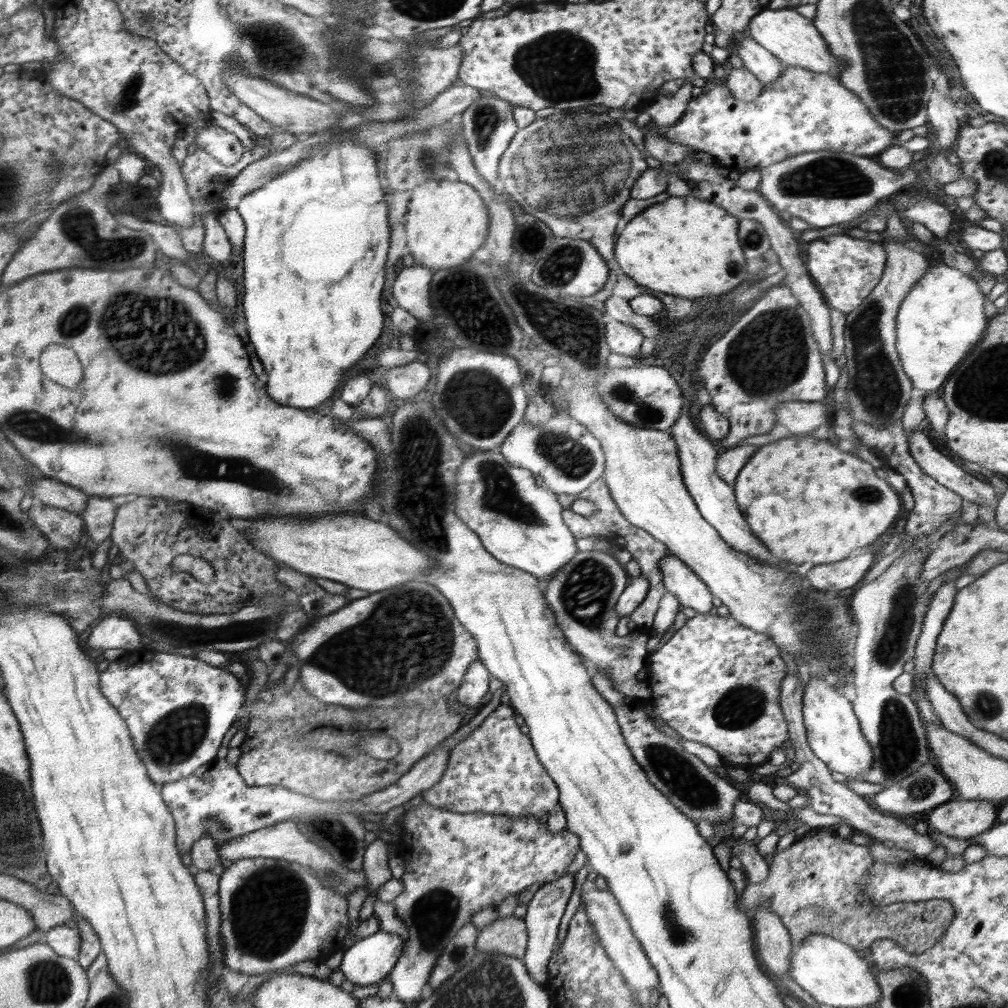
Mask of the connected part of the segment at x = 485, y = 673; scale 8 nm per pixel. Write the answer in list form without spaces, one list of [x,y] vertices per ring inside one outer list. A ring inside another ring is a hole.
[[[476,659],[468,668],[460,689],[457,689],[456,698],[461,705],[466,704],[468,710],[478,711],[482,705],[484,694],[489,691],[490,672]]]

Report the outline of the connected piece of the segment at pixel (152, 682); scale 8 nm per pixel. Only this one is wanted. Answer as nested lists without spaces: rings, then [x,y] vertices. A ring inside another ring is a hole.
[[[162,650],[150,654],[148,658],[139,656],[142,658],[140,662],[105,663],[100,687],[124,717],[150,780],[162,786],[192,775],[216,758],[224,734],[237,720],[236,716],[243,706],[245,688],[230,671],[200,661],[196,656],[170,654]]]

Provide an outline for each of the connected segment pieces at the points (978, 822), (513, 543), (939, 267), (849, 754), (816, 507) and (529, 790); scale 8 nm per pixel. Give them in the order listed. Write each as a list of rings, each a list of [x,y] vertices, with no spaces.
[[[952,799],[933,809],[928,824],[948,836],[969,839],[994,827],[998,807],[990,801]]]
[[[474,449],[468,458],[463,460],[463,463],[458,467],[458,476],[456,476],[456,492],[455,492],[455,515],[462,521],[470,530],[473,530],[481,540],[484,548],[490,552],[494,558],[500,560],[504,564],[511,567],[519,568],[520,570],[529,572],[531,575],[537,576],[541,583],[544,584],[547,580],[563,565],[566,564],[578,552],[576,548],[577,538],[570,532],[570,529],[564,524],[562,518],[562,505],[557,501],[557,494],[552,492],[546,486],[538,486],[534,480],[534,474],[524,468],[512,466],[501,455],[498,450],[485,451],[482,449]]]
[[[929,257],[928,272],[922,276],[920,282],[908,291],[900,303],[896,315],[896,342],[895,349],[899,354],[901,365],[906,376],[910,378],[913,388],[922,390],[926,394],[941,389],[950,372],[968,354],[969,350],[983,337],[989,323],[984,315],[985,296],[973,281],[964,272],[950,267],[941,259]]]
[[[811,678],[808,686],[803,690],[803,723],[807,732],[807,742],[812,753],[834,772],[845,774],[847,780],[856,780],[860,775],[870,770],[874,761],[872,747],[862,734],[859,718],[854,714],[852,702],[846,699],[836,688],[822,678]]]
[[[792,436],[760,448],[742,468],[733,486],[736,502],[752,532],[776,558],[792,564],[840,562],[850,552],[872,544],[892,526],[903,507],[898,492],[874,474],[870,463],[854,454],[846,454],[826,440]]]
[[[501,703],[490,713],[468,738],[456,745],[449,756],[442,778],[421,793],[423,800],[436,808],[460,813],[489,812],[506,816],[540,816],[542,812],[552,812],[559,804],[557,784],[538,761],[531,738],[520,731],[521,726],[516,723],[515,716],[516,712],[507,703]]]

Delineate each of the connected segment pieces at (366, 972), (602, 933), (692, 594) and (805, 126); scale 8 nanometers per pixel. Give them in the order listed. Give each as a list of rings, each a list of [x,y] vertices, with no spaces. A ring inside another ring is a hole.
[[[380,930],[344,948],[338,967],[347,984],[376,984],[391,972],[404,947],[402,936]]]
[[[587,884],[582,891],[581,902],[581,906],[584,907],[589,921],[597,932],[601,945],[604,947],[610,960],[614,963],[614,966],[622,973],[625,982],[636,992],[645,988],[649,988],[652,991],[653,986],[659,984],[658,973],[650,964],[640,941],[634,936],[628,919],[622,912],[616,897],[608,890],[598,890],[593,884]]]
[[[668,555],[659,560],[665,590],[671,592],[682,608],[691,608],[697,614],[714,612],[713,594],[706,583],[692,572],[687,564],[676,555]]]
[[[788,66],[774,82],[763,85],[762,92],[755,99],[746,102],[737,100],[725,84],[702,92],[698,97],[691,97],[683,115],[672,127],[662,129],[661,133],[672,143],[692,147],[697,152],[707,152],[716,164],[730,169],[732,173],[768,167],[795,153],[827,149],[869,158],[896,144],[896,134],[876,122],[860,97],[848,90],[837,76]]]

